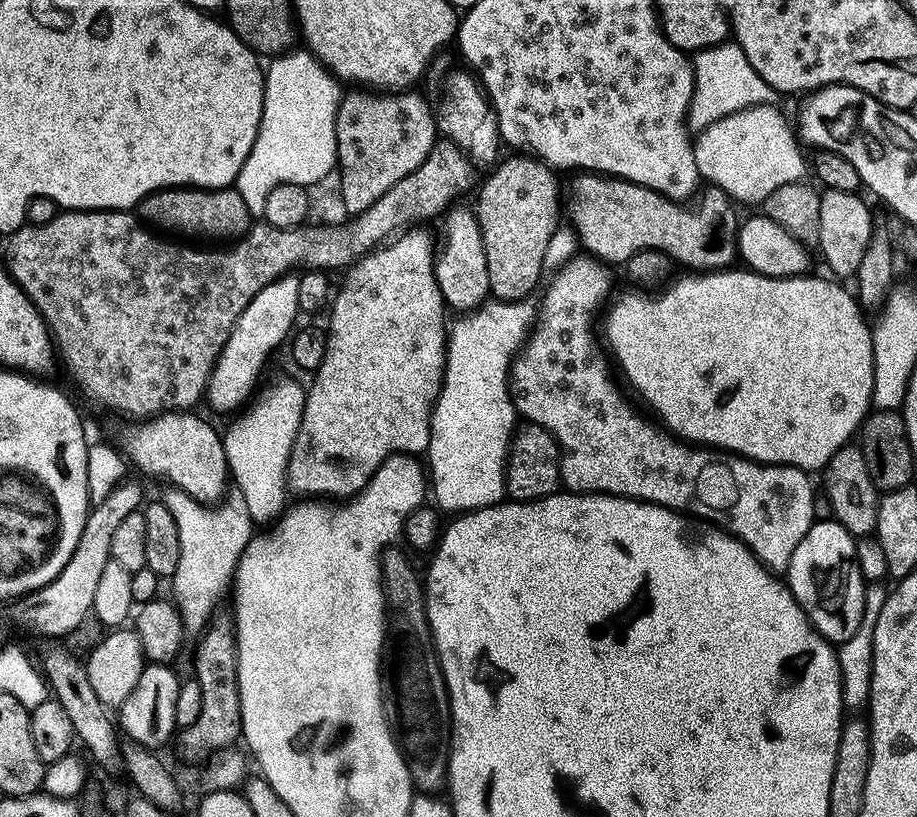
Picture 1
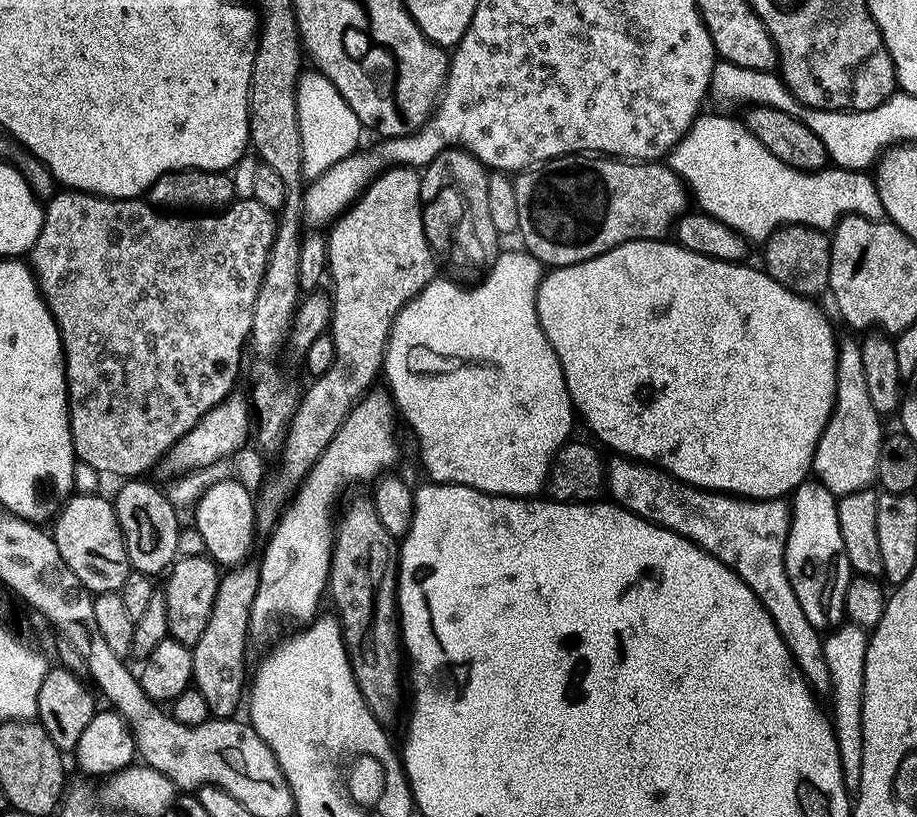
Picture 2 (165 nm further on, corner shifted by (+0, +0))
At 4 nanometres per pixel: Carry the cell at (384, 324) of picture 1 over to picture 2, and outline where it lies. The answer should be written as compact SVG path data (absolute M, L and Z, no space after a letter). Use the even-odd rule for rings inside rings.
M369 390L356 401L350 414L342 422L342 426L332 441L324 447L314 467L304 477L294 499L280 513L279 521L267 537L268 545L264 548L264 557L258 560L260 581L258 594L252 603L251 627L264 628L276 616L301 616L304 622L311 621L317 615L316 607L320 599L325 599L328 586L328 568L332 564L332 545L334 543L334 516L332 520L332 503L336 495L347 484L360 484L363 480L375 481L381 474L387 473L388 468L396 460L396 420L398 409L392 403L387 391Z

